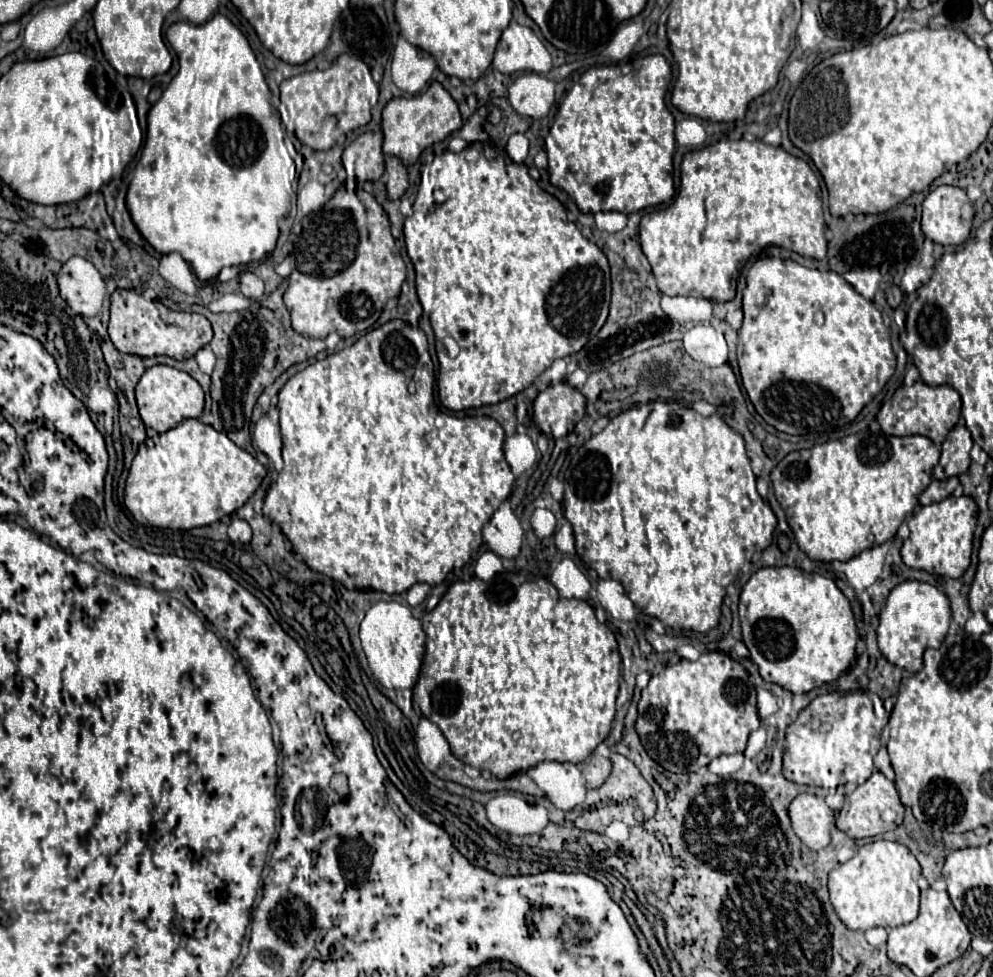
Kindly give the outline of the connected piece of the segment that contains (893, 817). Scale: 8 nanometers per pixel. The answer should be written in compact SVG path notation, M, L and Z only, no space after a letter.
M875 771L863 785L859 785L851 795L845 797L845 805L837 817L837 829L841 829L843 833L847 833L853 839L875 837L885 831L897 829L903 823L903 813L905 813L905 807L899 801L895 783L889 781L883 773Z

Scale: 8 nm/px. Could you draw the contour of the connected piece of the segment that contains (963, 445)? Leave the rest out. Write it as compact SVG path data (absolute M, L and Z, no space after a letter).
M959 425L953 427L951 433L947 435L947 439L943 441L941 461L939 461L939 465L945 469L947 477L955 477L955 475L969 471L971 447L973 447L973 441L971 441L969 429L959 427Z

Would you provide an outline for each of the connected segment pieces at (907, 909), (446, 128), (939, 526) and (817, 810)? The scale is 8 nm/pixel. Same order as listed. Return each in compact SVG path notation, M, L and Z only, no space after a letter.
M879 839L863 845L853 859L829 873L829 895L839 919L849 929L897 927L911 923L919 913L919 877L919 861L905 845Z
M433 81L431 87L415 97L395 97L391 99L385 109L383 109L383 153L385 155L395 155L403 161L403 165L413 165L419 157L419 153L437 143L443 141L447 135L453 131L461 129L461 115L457 109L457 103L453 97L441 87L441 83Z
M947 497L939 503L931 503L923 507L919 513L911 515L909 539L903 541L901 557L907 567L923 569L927 573L943 575L943 577L961 577L971 563L973 549L973 531L977 525L977 505L971 497Z
M799 793L789 807L789 817L793 831L809 849L819 851L831 843L835 813L831 807L827 807L823 797Z

